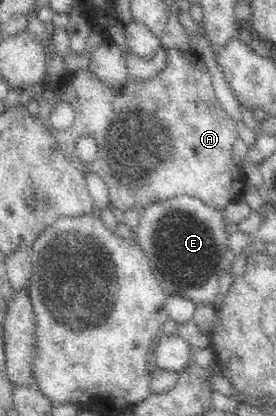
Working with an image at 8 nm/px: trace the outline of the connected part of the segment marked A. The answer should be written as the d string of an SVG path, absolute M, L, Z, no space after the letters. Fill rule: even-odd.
M171 47L167 48L165 69L149 81L139 83L132 79L125 79L122 86L112 86L106 84L89 70L76 73L60 92L48 90L43 92L43 96L37 101L39 110L36 116L46 128L51 129L50 114L52 114L54 106L58 102L66 102L72 108L74 112L72 125L64 132L57 134L62 155L68 162L74 164L85 180L92 174L98 176L106 184L109 192L109 206L117 208L122 214L130 209L130 211L136 211L140 216L143 208L149 204L182 195L198 198L206 206L212 206L223 212L232 201L240 200L243 193L245 177L233 157L233 145L239 137L248 136L243 135L241 127L238 127L233 118L225 113L225 109L215 98L210 79L210 73L208 73L204 61L190 51ZM156 134L164 136L162 138L164 144L156 144ZM82 136L92 138L98 148L96 158L92 160L92 163L84 163L77 156L74 145L76 140L80 140Z

